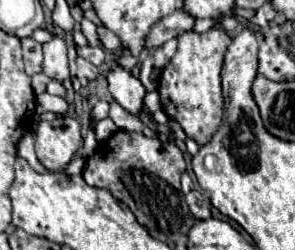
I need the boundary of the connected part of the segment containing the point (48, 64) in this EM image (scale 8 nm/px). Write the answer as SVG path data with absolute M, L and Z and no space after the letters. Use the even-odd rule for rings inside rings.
M53 34L49 42L43 44L43 72L51 76L53 80L63 82L69 76L69 58L67 58L67 44L65 38L59 34Z

